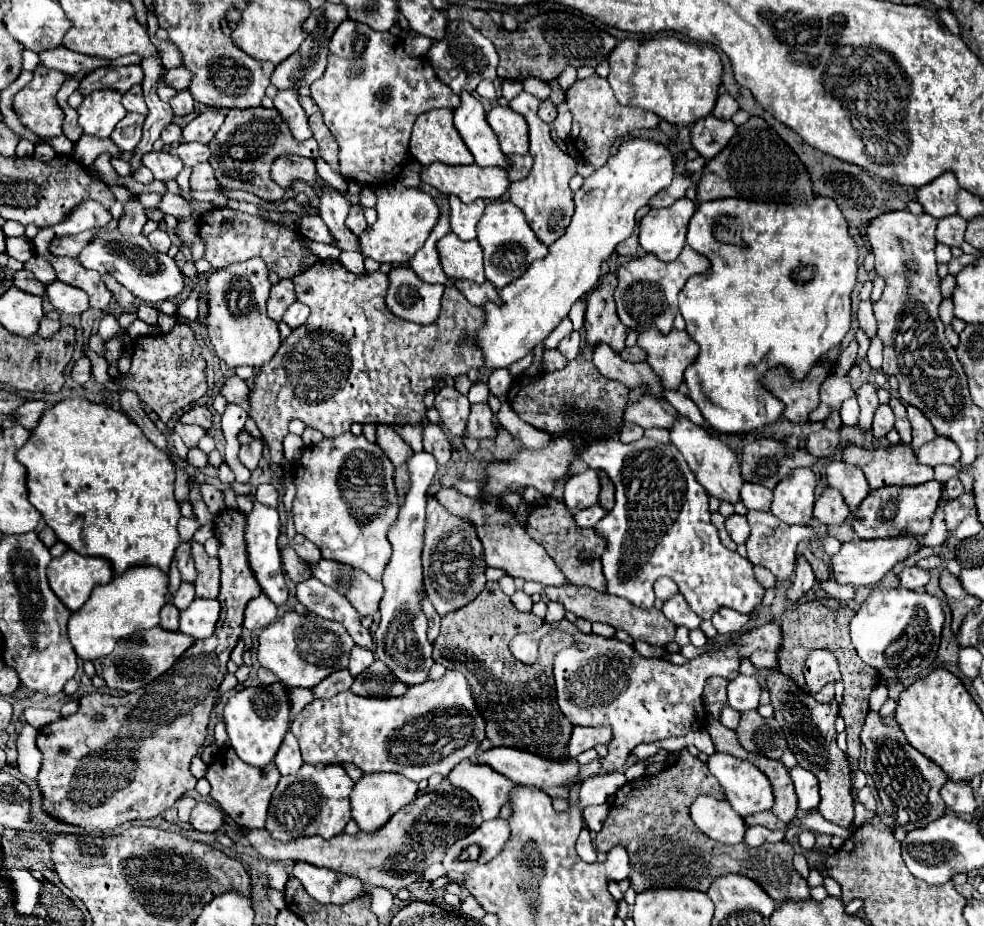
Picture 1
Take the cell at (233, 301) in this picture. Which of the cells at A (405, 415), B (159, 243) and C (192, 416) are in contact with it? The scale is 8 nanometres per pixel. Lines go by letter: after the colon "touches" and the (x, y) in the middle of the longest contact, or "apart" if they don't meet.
A: touches (272, 356)
B: apart
C: apart

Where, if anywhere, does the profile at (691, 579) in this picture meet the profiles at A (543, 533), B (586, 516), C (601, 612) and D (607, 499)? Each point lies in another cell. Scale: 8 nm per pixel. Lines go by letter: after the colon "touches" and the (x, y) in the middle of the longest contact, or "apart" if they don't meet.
A: touches (602, 552)
B: touches (599, 519)
C: touches (629, 601)
D: touches (613, 484)

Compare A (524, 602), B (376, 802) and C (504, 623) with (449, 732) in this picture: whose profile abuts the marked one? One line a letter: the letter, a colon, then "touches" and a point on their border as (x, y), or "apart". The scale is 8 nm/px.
A: apart
B: touches (393, 772)
C: touches (472, 697)

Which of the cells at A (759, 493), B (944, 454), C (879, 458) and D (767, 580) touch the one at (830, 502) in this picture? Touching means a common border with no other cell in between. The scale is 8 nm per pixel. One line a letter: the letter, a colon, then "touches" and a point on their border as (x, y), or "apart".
A: apart
B: apart
C: apart
D: apart

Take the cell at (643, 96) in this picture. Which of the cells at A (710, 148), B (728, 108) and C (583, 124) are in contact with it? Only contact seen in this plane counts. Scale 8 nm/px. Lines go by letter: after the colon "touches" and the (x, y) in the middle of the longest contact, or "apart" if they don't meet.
A: touches (700, 118)
B: touches (715, 101)
C: touches (629, 105)

